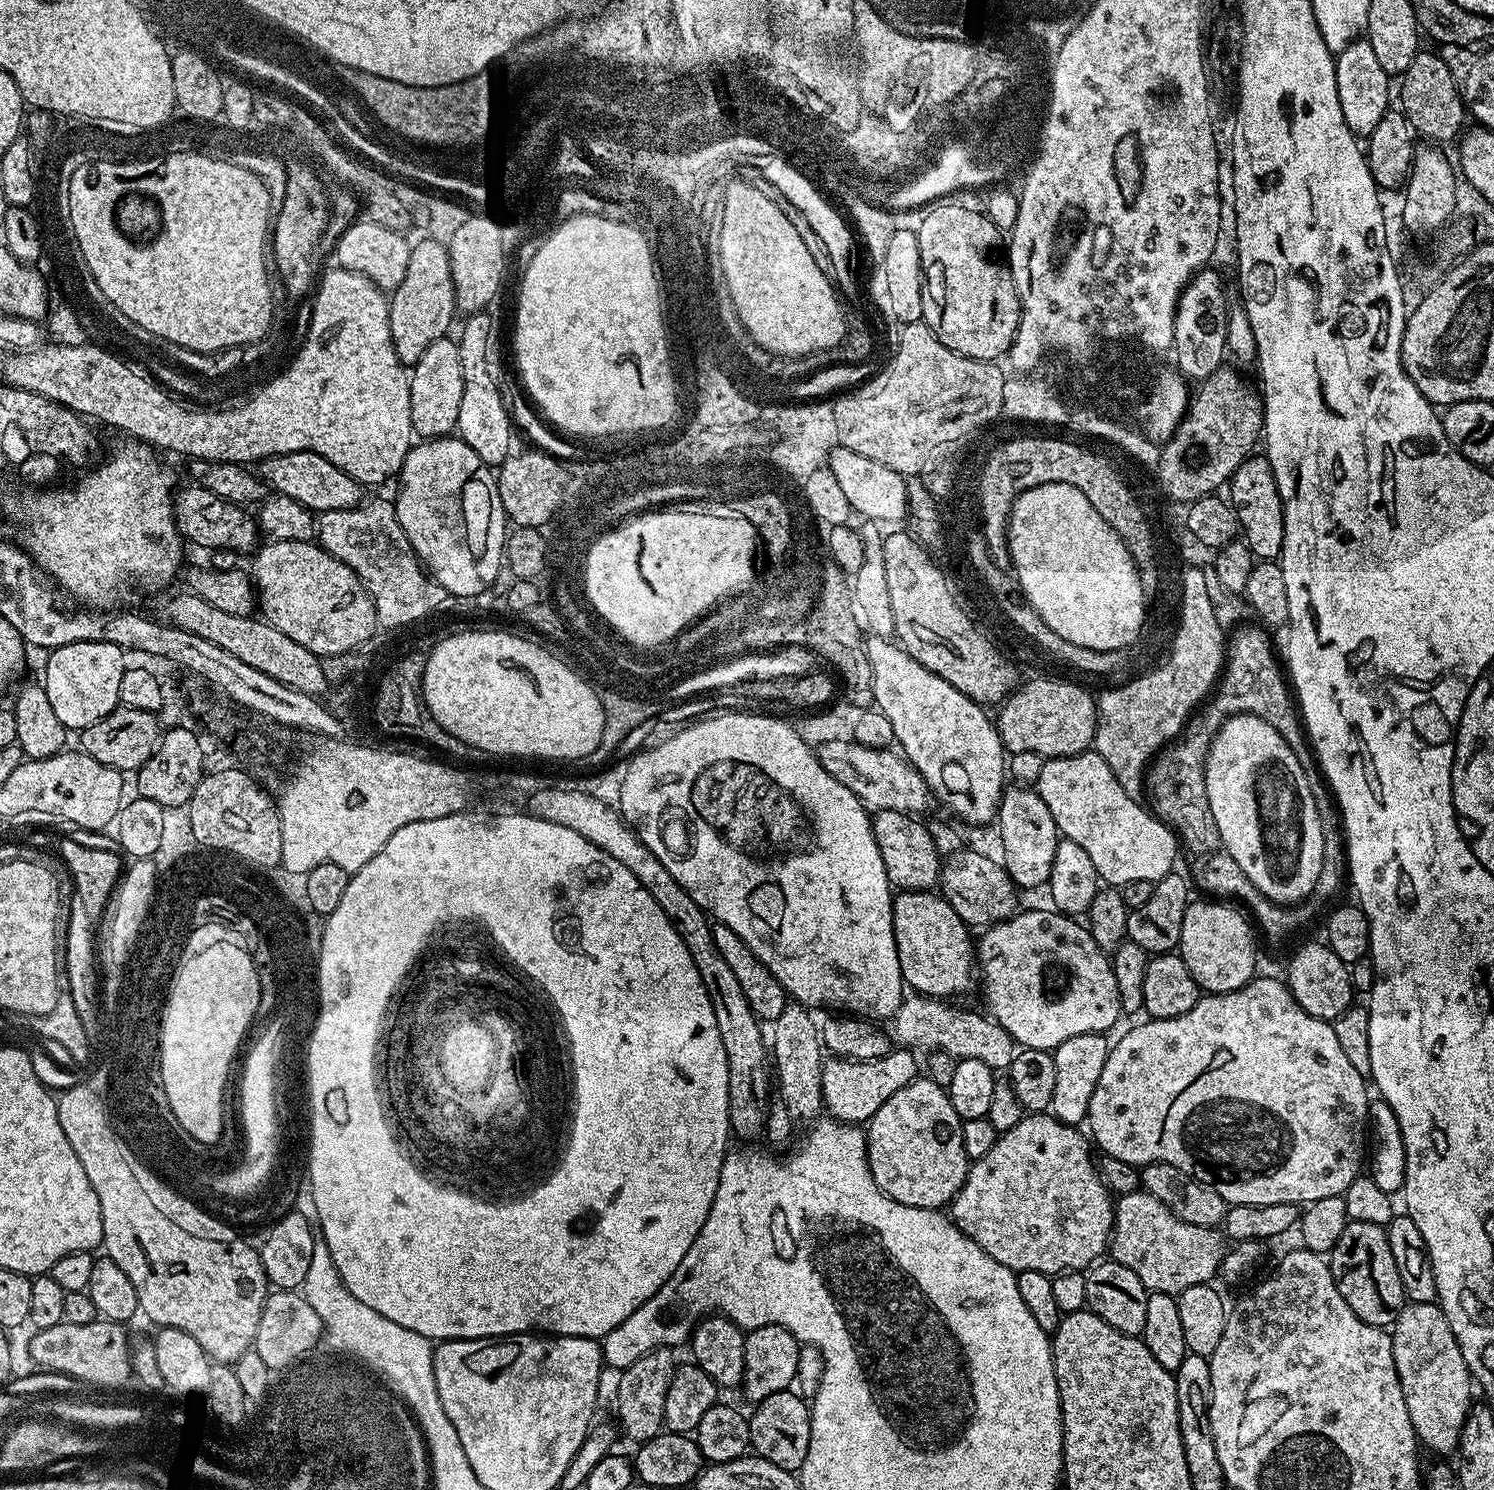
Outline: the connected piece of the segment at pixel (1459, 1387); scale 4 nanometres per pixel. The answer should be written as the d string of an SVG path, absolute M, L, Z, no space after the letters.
M1409 1303L1401 1310L1390 1335L1394 1366L1417 1441L1436 1452L1455 1453L1460 1447L1462 1426L1474 1404L1474 1381L1454 1338L1454 1330L1446 1322L1446 1314L1439 1303Z

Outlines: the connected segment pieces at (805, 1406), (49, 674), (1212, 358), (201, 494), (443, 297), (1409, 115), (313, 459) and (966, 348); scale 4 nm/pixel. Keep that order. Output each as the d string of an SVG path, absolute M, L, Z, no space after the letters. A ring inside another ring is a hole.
M789 1390L770 1394L770 1398L755 1405L751 1411L748 1416L751 1451L774 1462L774 1466L782 1466L782 1470L793 1474L799 1473L802 1462L806 1462L806 1454L810 1450L812 1414L809 1401L795 1391Z
M74 642L70 646L53 648L47 653L48 661L44 664L42 683L46 690L46 698L50 698L50 707L54 710L58 722L62 722L69 730L83 730L94 722L106 718L120 704L118 686L126 667L125 649L110 642Z
M1212 266L1205 267L1180 291L1174 314L1174 338L1170 352L1176 355L1175 367L1185 381L1202 382L1225 363L1227 321L1228 308L1224 304L1224 288L1220 276Z
M199 486L184 488L175 493L174 515L176 528L189 545L197 544L207 550L227 550L237 554L251 553L258 544L258 525L239 504L228 504L218 494ZM192 543L192 544L191 544Z
M427 239L411 245L406 278L402 278L398 287L391 289L388 301L390 338L400 363L405 366L415 366L418 358L426 354L426 346L430 346L430 342L445 339L452 319L458 316L456 287L452 281L447 247L439 239Z
M1427 50L1417 52L1414 62L1410 62L1400 82L1399 107L1417 137L1424 136L1420 138L1444 146L1447 140L1455 141L1461 135L1466 119L1465 101L1449 67L1439 54Z
M291 452L281 456L270 456L259 461L258 472L273 493L294 498L294 502L302 502L302 506L306 506L314 514L353 508L362 499L361 485L342 470L338 470L334 462L326 462L322 454Z
M940 202L935 206L929 207L923 213L920 227L915 231L918 238L918 254L922 258L922 270L924 271L924 289L922 290L922 310L924 311L923 323L928 324L935 330L936 335L940 337L942 346L950 346L950 350L954 350L958 354L962 354L966 358L974 358L975 360L986 360L996 362L1007 353L1012 346L1012 337L1016 334L1016 327L1020 324L1020 299L1016 293L1016 287L1012 281L1012 274L1008 271L1007 263L998 261L992 257L992 248L1001 247L1002 233L1000 229L994 226L994 222L990 222L990 218L985 216L983 211L972 208L963 208L960 204L944 204L948 202Z

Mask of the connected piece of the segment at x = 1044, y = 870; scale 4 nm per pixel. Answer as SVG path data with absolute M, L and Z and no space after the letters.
M1028 786L1005 787L1000 797L1000 848L1004 851L1002 863L1010 878L1016 883L1017 889L1040 888L1047 885L1050 870L1054 866L1054 850L1062 838L1056 831L1056 823L1046 810L1046 802L1037 792Z

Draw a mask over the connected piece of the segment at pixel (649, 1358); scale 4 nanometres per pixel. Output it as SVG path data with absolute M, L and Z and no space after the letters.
M655 1348L654 1350L650 1350L650 1354L642 1354L642 1358L638 1358L638 1362L634 1362L630 1367L623 1369L619 1373L620 1376L620 1385L616 1388L616 1416L620 1419L619 1427L622 1429L624 1427L624 1432L629 1436L630 1439L636 1440L635 1442L643 1442L649 1440L650 1438L654 1438L662 1431L665 1431L666 1425L664 1422L664 1415L666 1414L666 1394L670 1390L670 1386L672 1385L672 1376L676 1372L678 1367L678 1361L675 1360L673 1349L671 1348Z

